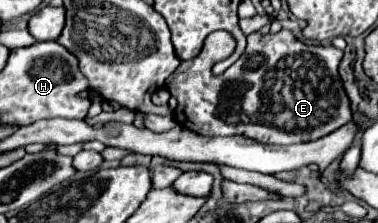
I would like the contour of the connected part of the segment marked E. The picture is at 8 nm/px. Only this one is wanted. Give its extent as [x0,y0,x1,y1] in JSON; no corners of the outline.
[168,30,352,144]

